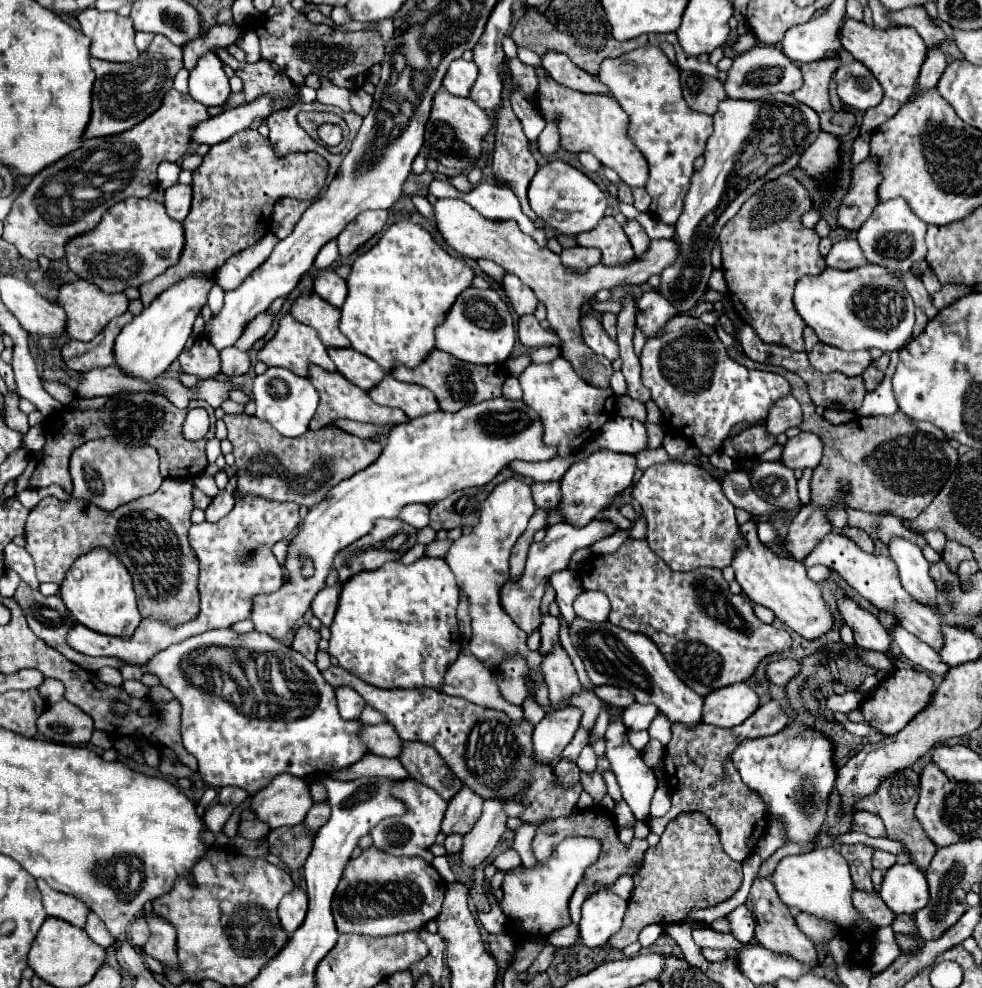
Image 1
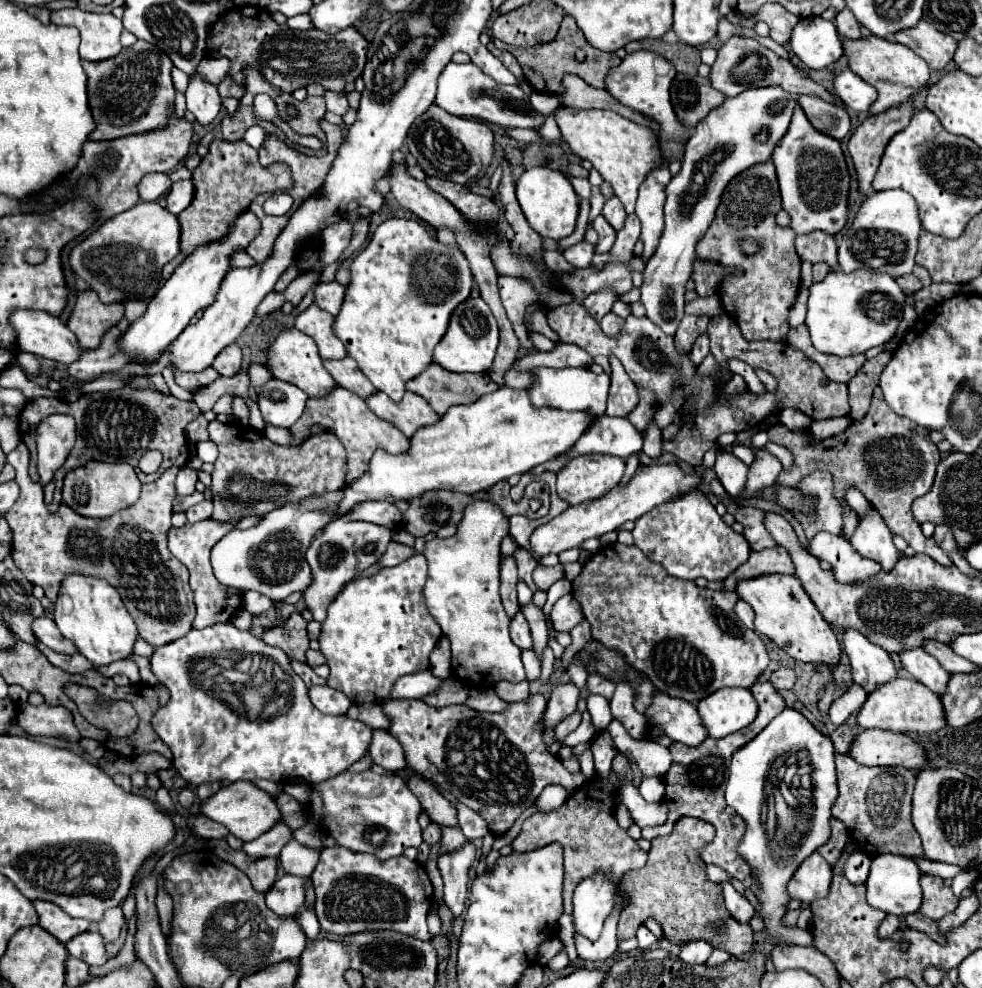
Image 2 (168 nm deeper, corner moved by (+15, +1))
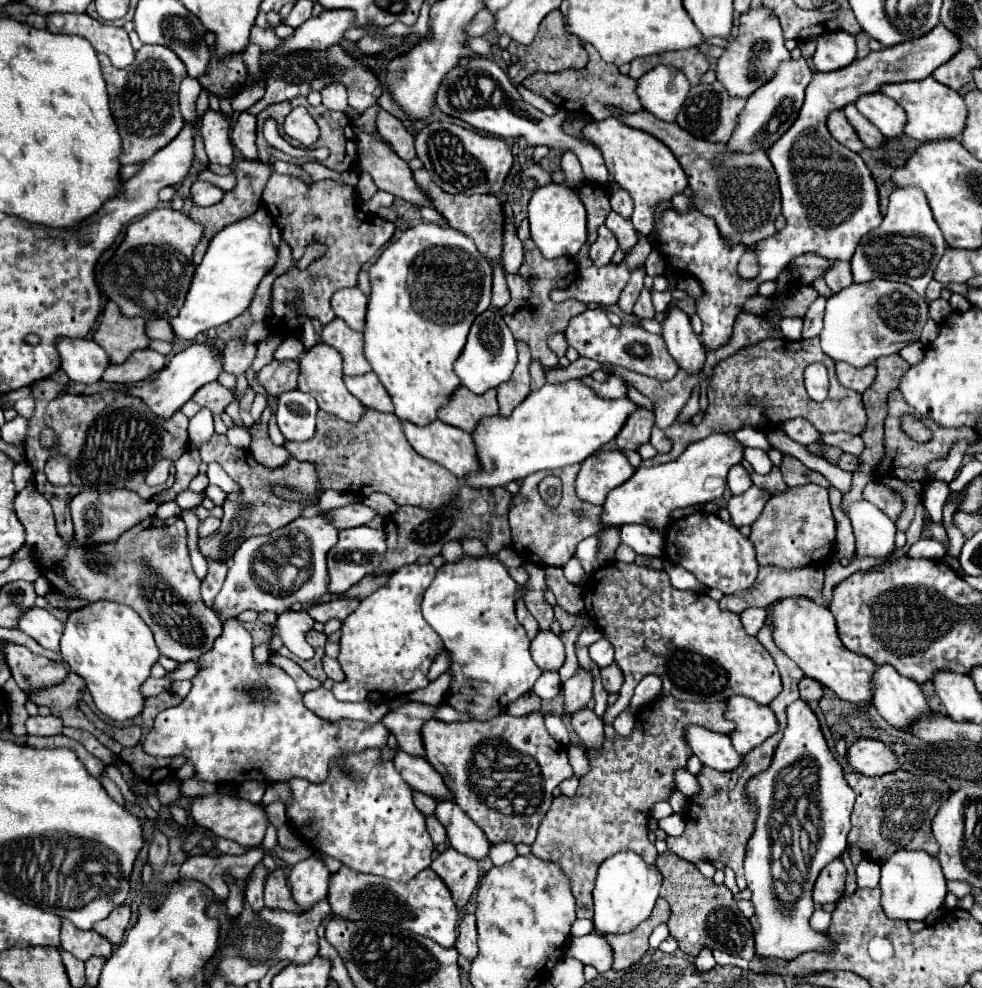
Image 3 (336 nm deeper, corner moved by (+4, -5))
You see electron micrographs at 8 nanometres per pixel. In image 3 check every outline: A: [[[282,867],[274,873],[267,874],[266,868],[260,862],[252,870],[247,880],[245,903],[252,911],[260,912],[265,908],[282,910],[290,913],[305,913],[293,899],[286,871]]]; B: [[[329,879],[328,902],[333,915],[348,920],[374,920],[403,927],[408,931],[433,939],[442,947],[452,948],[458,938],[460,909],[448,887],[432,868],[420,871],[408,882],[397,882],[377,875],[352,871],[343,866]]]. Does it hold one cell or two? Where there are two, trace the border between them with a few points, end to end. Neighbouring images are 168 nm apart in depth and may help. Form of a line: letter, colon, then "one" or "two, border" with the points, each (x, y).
A: two, border (267, 874), (262, 890), (265, 907)
B: one

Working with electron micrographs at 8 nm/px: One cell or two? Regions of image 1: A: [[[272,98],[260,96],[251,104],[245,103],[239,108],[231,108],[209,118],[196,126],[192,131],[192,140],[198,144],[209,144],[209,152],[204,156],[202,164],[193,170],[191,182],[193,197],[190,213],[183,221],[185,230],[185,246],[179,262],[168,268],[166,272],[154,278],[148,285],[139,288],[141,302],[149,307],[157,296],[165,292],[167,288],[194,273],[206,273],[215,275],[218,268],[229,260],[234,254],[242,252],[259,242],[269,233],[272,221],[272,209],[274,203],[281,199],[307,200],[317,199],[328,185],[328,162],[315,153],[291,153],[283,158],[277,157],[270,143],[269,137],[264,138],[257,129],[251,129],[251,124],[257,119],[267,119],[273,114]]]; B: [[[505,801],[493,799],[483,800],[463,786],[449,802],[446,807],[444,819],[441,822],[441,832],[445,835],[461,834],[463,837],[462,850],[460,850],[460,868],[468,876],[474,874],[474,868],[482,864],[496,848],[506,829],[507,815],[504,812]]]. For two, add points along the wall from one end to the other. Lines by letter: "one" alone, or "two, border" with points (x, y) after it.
A: two, border (250, 128), (240, 129), (211, 147)
B: two, border (485, 801), (479, 818), (471, 829), (462, 836)

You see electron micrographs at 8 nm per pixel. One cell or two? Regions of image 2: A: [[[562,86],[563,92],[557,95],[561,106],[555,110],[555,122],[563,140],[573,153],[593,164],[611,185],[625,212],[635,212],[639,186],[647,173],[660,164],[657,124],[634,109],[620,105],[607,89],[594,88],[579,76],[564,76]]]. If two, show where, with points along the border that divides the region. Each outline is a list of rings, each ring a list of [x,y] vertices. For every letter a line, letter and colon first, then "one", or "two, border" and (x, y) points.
A: two, border (561, 106), (613, 110), (655, 132)

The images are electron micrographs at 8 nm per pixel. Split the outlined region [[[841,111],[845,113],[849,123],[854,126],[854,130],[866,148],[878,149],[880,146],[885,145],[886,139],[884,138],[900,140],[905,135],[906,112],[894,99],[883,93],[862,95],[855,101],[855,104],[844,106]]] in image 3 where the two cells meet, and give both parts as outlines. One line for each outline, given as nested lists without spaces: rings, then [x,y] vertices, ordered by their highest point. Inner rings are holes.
[[[883,93],[862,95],[855,101],[855,107],[887,139],[902,139],[905,135],[907,116],[902,106]]]
[[[855,104],[844,106],[841,111],[845,113],[849,123],[854,126],[854,130],[866,148],[878,149],[880,146],[885,145],[884,135],[864,115],[861,115]]]

